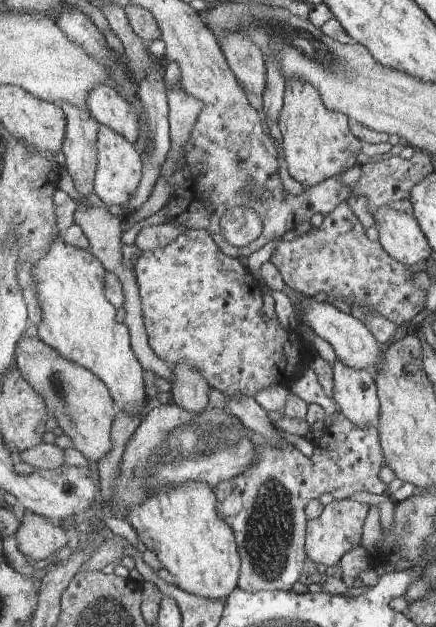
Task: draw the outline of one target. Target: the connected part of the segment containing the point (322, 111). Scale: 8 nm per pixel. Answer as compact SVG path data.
M289 78L286 81L284 106L278 126L283 135L289 174L303 187L316 187L326 179L345 172L353 165L355 155L361 147L361 141L349 133L351 125L347 125L347 116L330 110L325 105L321 92L301 78Z

